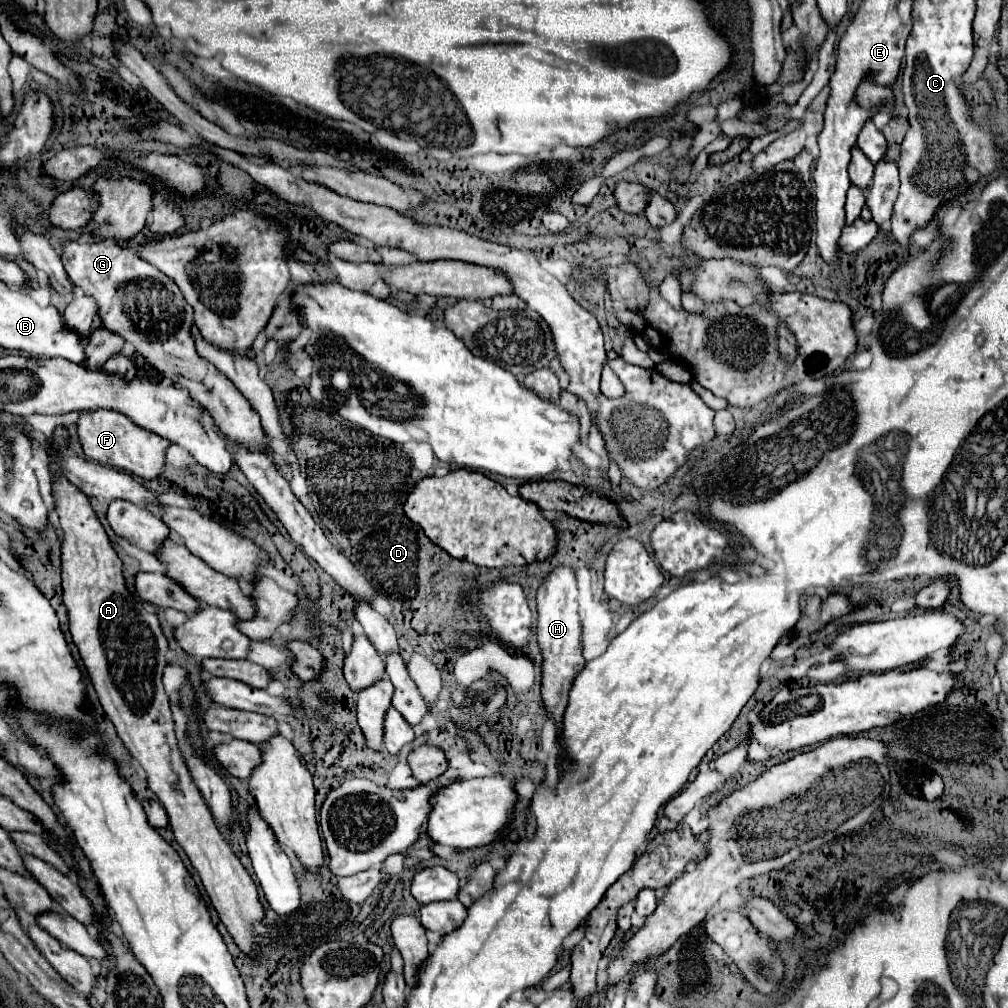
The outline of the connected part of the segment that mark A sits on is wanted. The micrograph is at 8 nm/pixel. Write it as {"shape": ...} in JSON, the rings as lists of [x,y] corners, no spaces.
{"shape":[[[51,470],[53,476],[53,498],[55,498],[55,512],[59,514],[61,528],[63,528],[63,544],[61,544],[61,560],[63,560],[63,604],[69,612],[69,632],[73,636],[73,644],[79,648],[79,654],[85,662],[87,674],[95,686],[95,692],[99,696],[99,702],[105,710],[105,714],[111,718],[119,738],[123,740],[129,754],[139,762],[139,766],[147,774],[149,788],[155,792],[159,802],[163,804],[169,826],[175,834],[177,844],[185,850],[189,856],[193,868],[199,872],[201,882],[215,906],[215,910],[221,916],[221,922],[227,926],[229,934],[235,936],[237,946],[243,952],[253,952],[253,922],[259,922],[263,918],[263,908],[257,898],[257,888],[239,862],[239,858],[233,854],[231,846],[225,842],[225,838],[219,834],[211,812],[207,810],[207,804],[203,796],[199,794],[195,782],[191,780],[191,774],[187,770],[187,764],[181,756],[177,734],[175,734],[175,722],[171,712],[169,696],[163,688],[163,668],[167,666],[167,640],[161,632],[155,606],[145,604],[137,598],[133,598],[123,580],[121,560],[117,552],[111,548],[109,536],[105,534],[101,522],[97,520],[87,496],[75,488],[67,478],[63,478],[57,470]]]}

